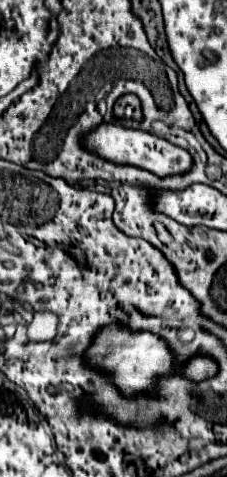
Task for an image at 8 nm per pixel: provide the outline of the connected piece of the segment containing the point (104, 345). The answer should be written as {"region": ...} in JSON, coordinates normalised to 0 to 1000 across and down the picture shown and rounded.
{"region":[[[524,677],[454,686],[436,694],[419,719],[383,736],[383,757],[401,765],[436,765],[436,769],[471,774],[498,786],[507,807],[559,832],[586,832],[604,824],[656,824],[700,786],[744,786],[780,774],[762,765],[771,748],[718,711],[700,711],[692,702],[648,698],[648,694],[577,698],[559,686],[542,686]]]}

